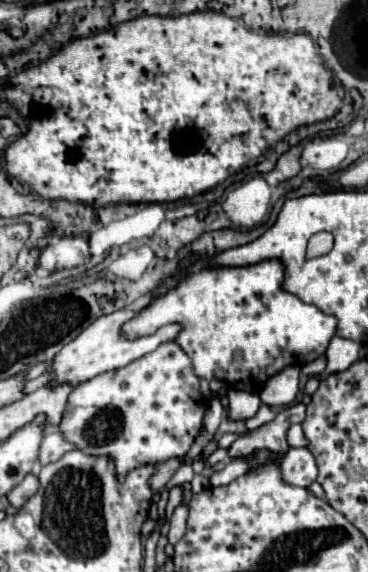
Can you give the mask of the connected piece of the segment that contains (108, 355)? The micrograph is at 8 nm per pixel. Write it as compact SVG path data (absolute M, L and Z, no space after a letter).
M117 310L117 312L111 312L111 314L105 314L101 318L97 318L91 326L87 326L73 342L69 342L53 360L51 364L51 372L55 374L55 378L51 380L51 384L61 384L61 382L67 382L71 386L77 386L85 380L91 380L93 376L97 374L103 374L107 370L117 370L121 366L127 366L129 362L153 352L159 344L163 342L171 342L179 336L179 332L183 330L181 324L167 324L167 326L161 326L155 334L149 334L149 336L141 336L141 338L135 338L135 340L129 340L123 336L121 332L121 326L131 320L137 312L133 310Z

